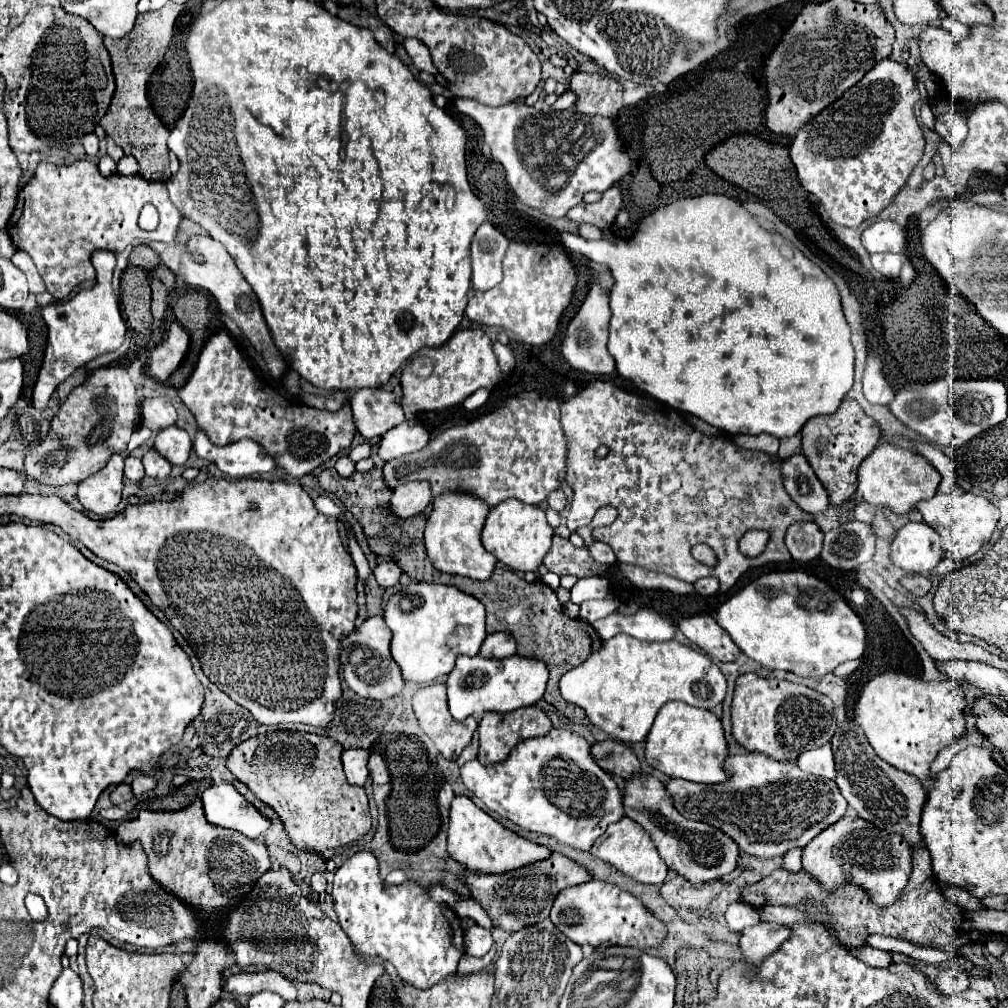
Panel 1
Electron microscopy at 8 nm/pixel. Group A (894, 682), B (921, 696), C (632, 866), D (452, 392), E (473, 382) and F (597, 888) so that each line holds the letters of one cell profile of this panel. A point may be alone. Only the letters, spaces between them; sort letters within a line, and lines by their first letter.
A B
C
D E
F

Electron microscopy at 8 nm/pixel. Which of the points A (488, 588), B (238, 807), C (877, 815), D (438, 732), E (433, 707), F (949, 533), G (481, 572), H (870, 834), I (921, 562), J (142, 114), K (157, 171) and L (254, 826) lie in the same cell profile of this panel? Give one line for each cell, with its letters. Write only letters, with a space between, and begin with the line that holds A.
A
B L
C
D E
F
G
H
I
J K

